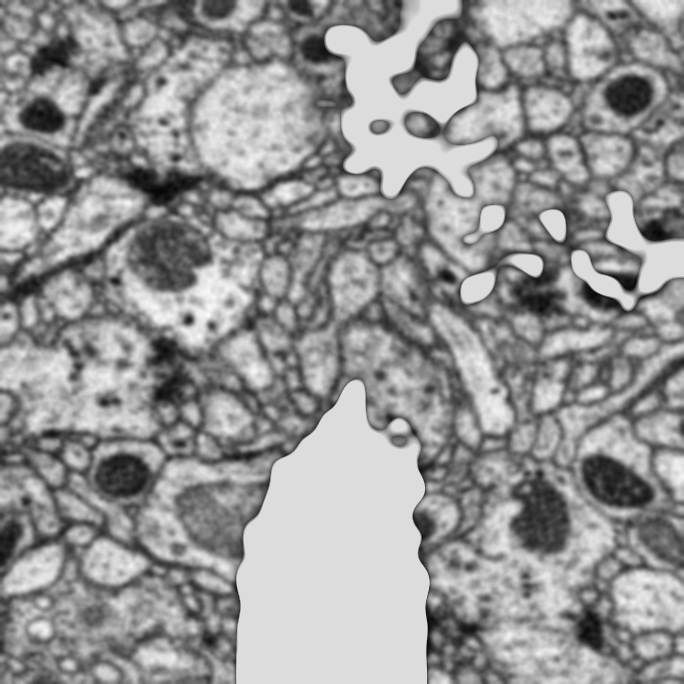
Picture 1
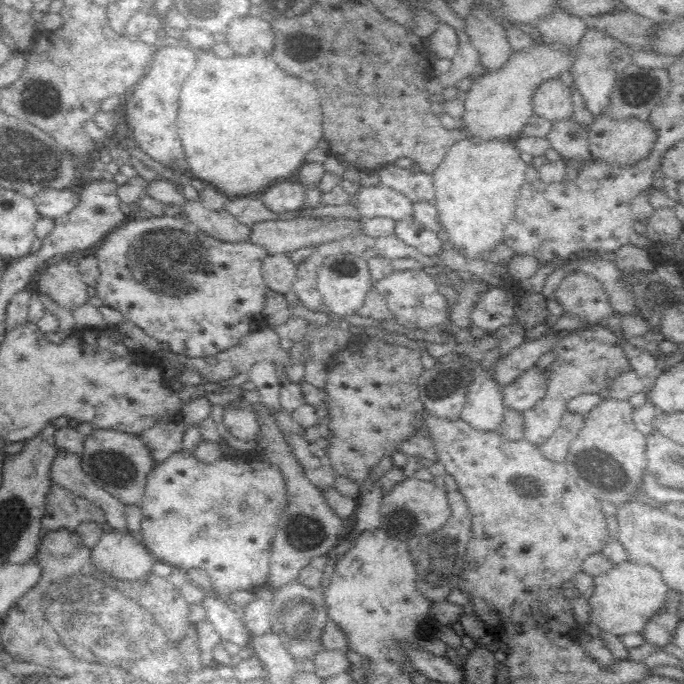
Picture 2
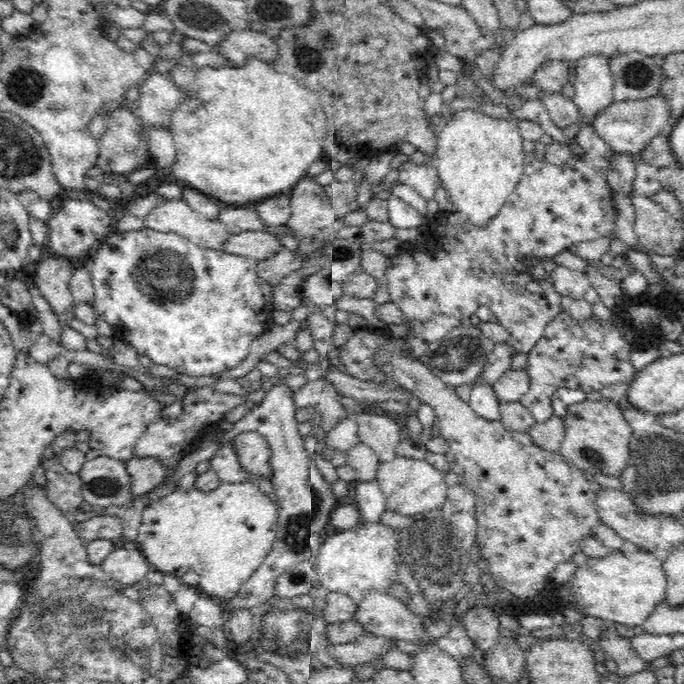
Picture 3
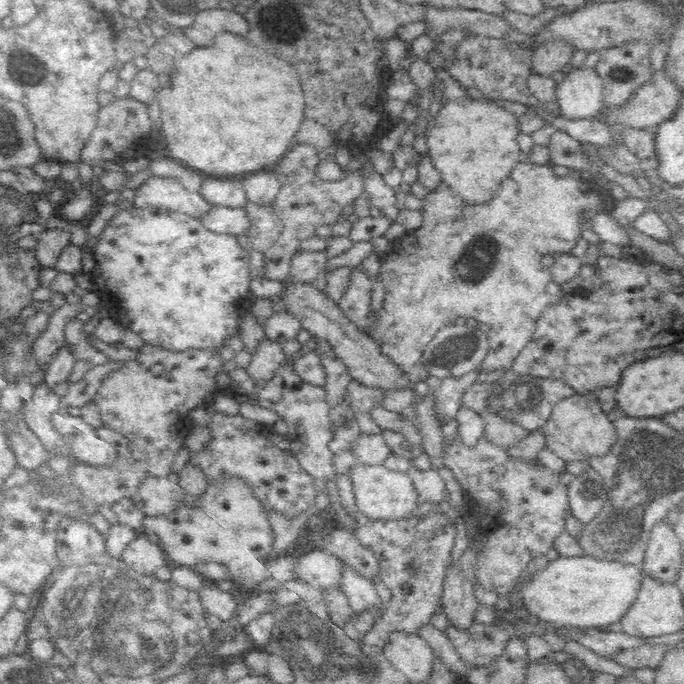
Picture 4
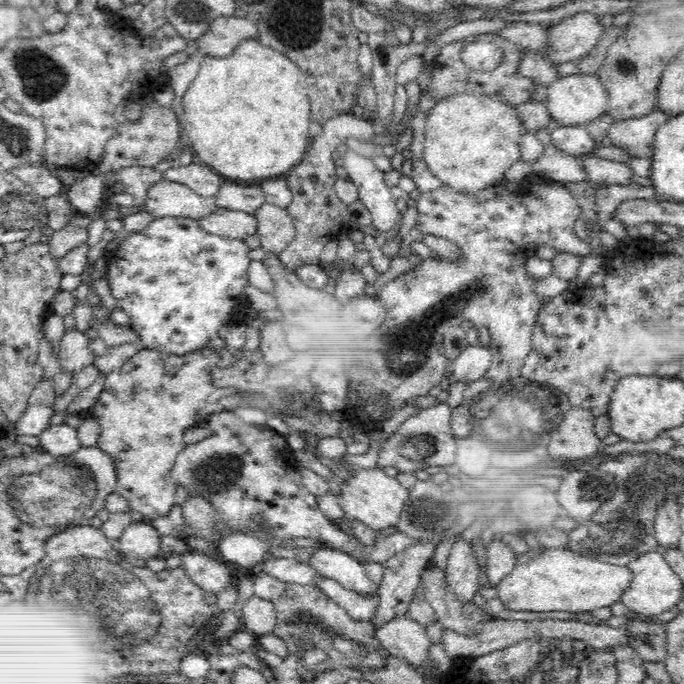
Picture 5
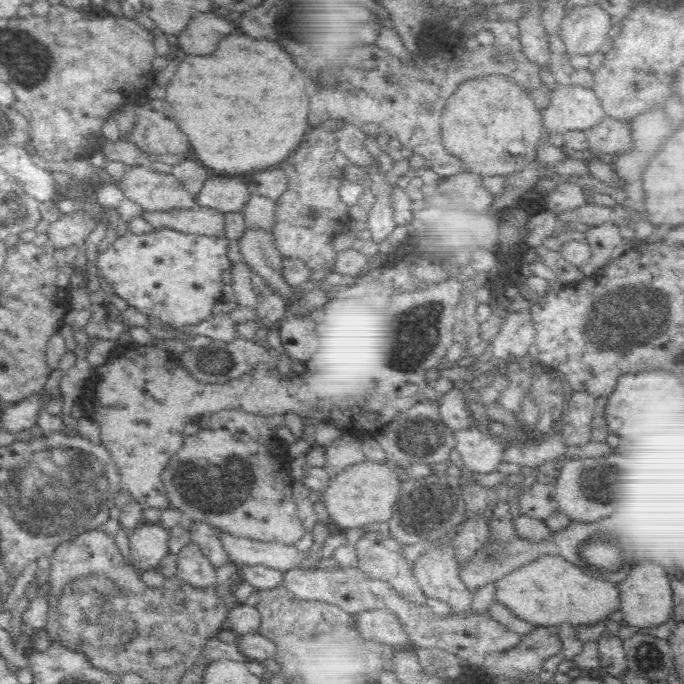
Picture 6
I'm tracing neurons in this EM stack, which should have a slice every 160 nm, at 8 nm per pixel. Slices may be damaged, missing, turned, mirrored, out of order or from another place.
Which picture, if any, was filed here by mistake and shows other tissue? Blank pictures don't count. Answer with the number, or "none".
none

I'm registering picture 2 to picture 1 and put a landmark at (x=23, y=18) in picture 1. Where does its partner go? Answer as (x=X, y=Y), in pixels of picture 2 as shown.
(x=21, y=11)

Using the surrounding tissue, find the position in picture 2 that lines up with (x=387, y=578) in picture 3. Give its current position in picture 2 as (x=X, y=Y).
(x=387, y=594)

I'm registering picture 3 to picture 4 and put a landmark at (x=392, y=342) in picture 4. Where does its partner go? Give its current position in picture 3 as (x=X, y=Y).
(x=406, y=332)

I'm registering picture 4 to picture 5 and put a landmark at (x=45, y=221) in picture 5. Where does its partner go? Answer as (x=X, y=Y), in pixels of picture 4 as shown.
(x=32, y=216)

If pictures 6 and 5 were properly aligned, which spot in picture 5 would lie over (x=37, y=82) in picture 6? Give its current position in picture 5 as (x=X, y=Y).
(x=47, y=93)

